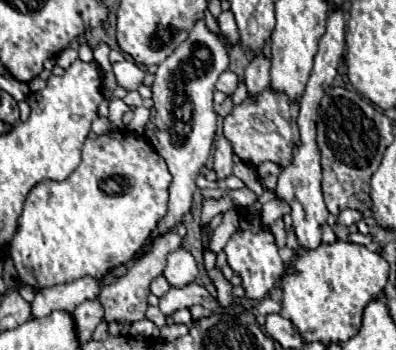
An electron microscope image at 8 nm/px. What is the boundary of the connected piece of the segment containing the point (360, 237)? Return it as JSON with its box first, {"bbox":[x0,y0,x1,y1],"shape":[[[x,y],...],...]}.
{"bbox":[348,233,378,252],"shape":[[[353,233],[349,235],[348,240],[352,243],[363,245],[367,247],[370,251],[374,251],[374,252],[378,251],[378,247],[376,243],[374,243],[371,235]]]}

